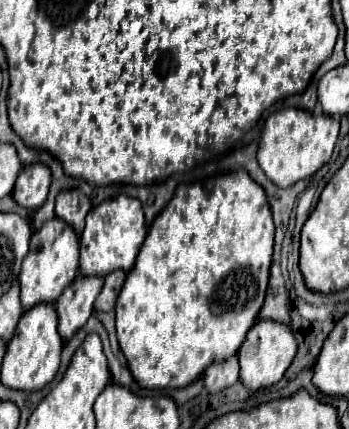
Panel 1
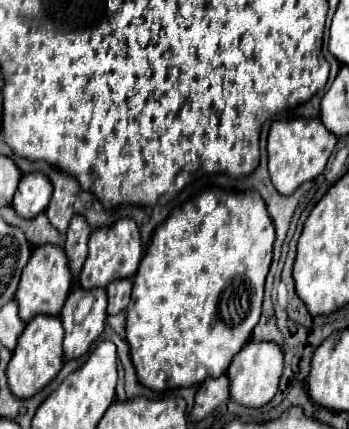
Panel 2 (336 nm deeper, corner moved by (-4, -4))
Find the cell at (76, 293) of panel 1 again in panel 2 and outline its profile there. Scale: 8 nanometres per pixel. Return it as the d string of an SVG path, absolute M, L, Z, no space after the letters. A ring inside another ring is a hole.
M78 287L66 301L60 319L64 325L64 357L66 359L78 359L82 357L90 345L100 337L100 333L106 327L106 291L104 289L90 289L90 295L94 295L94 305L88 317L80 323L74 323L74 309L84 295Z

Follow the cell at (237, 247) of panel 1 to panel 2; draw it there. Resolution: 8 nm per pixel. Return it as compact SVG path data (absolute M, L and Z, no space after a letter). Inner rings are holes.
M208 189L189 199L178 207L164 223L160 223L152 235L150 247L138 267L132 285L132 301L126 309L126 341L130 343L130 357L138 375L138 381L154 391L176 389L176 387L192 387L200 385L208 377L220 377L226 373L232 357L250 341L252 327L260 319L262 311L262 295L264 295L264 279L272 261L272 243L274 243L274 225L266 215L266 205L256 191L224 191L224 189Z

